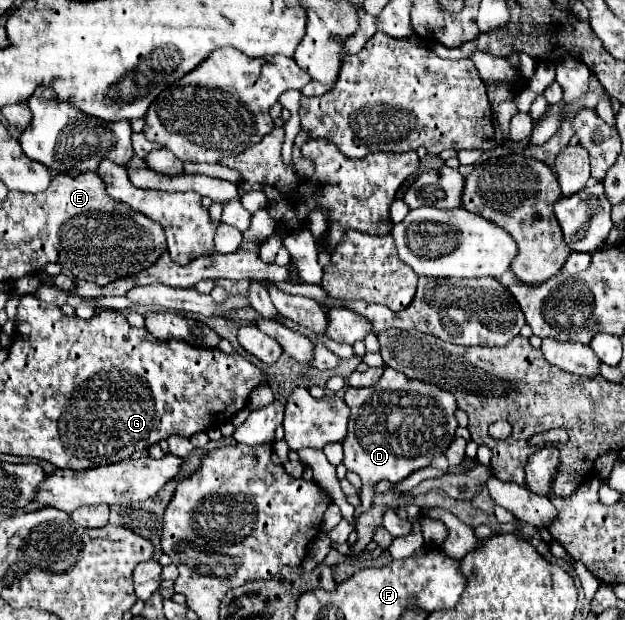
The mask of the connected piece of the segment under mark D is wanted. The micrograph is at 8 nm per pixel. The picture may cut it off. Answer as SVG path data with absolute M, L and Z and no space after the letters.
M392 367L384 369L384 375L374 387L348 387L344 401L352 411L348 421L344 465L348 471L354 471L356 475L360 475L362 479L360 497L364 499L368 499L368 495L374 497L374 487L382 479L388 479L390 483L398 483L406 479L412 471L430 465L432 457L438 453L444 453L444 449L450 445L450 441L454 439L454 431L458 427L454 419L456 399L452 393L430 383L408 379L404 373L398 373Z

